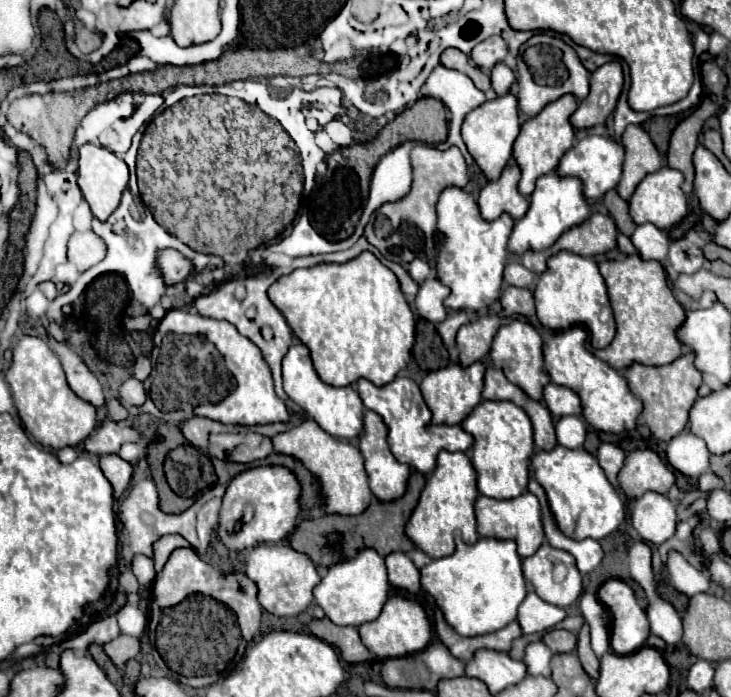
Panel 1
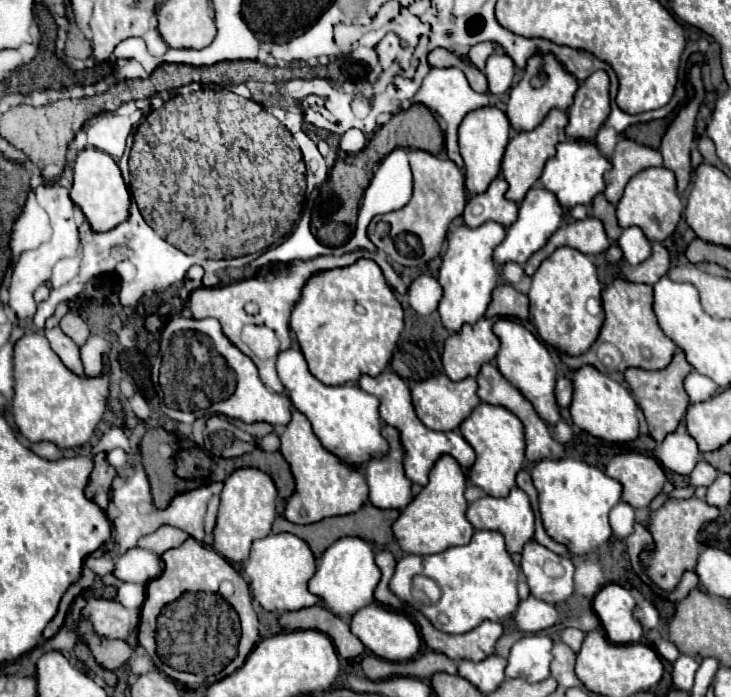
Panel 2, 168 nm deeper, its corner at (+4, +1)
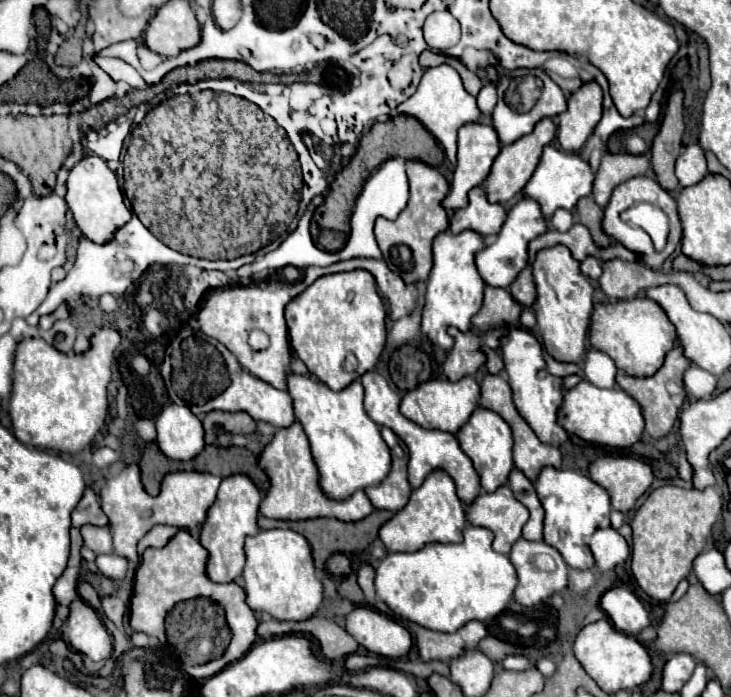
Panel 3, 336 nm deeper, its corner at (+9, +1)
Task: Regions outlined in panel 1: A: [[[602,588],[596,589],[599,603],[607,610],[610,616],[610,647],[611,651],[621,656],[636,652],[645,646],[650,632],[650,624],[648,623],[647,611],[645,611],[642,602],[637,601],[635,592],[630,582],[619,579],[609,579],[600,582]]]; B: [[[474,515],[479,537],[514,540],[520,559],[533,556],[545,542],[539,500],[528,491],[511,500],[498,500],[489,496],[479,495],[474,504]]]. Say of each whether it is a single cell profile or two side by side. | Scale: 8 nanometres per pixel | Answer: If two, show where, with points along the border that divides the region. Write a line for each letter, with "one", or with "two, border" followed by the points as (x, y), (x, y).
A: one
B: one

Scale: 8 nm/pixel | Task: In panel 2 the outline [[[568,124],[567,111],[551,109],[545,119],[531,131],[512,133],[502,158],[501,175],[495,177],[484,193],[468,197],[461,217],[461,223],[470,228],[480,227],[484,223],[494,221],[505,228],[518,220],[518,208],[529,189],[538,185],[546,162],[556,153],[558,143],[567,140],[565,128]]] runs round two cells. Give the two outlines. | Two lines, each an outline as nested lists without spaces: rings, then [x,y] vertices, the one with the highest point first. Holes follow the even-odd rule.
[[[551,109],[542,123],[531,131],[512,133],[501,164],[501,175],[505,177],[506,182],[508,182],[509,185],[509,188],[505,193],[507,199],[514,201],[517,204],[521,204],[521,201],[524,200],[529,189],[538,185],[544,166],[546,166],[546,162],[555,155],[555,148],[558,143],[567,140],[567,135],[565,135],[567,124],[567,111]]]
[[[503,175],[495,177],[484,193],[468,197],[461,217],[461,223],[470,228],[480,227],[484,223],[494,221],[505,228],[518,220],[519,204],[506,197],[509,185]]]

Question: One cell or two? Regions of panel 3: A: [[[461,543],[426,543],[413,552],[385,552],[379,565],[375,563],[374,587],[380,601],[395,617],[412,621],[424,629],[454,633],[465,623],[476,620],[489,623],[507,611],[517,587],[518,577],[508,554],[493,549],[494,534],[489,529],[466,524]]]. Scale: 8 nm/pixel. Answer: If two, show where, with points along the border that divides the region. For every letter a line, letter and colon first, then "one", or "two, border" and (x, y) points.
A: one

